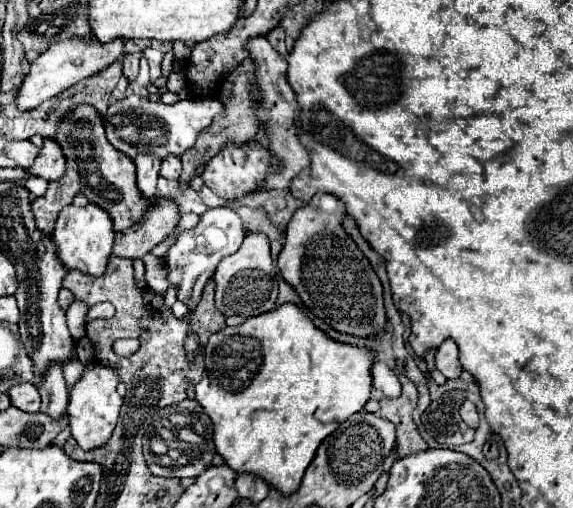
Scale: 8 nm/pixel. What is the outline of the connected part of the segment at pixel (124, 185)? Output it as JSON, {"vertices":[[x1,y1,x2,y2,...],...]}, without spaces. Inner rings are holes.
{"vertices":[[83,104,69,110,69,114,63,118,59,132,53,138,65,150,67,172,63,178,49,184,45,196,35,198,31,204,31,210,35,212,35,218,37,218,37,228,39,230,43,228,45,234,53,233,59,210,71,204,77,192,85,192,89,202,105,208,111,214,115,232,129,228,147,212,147,206,155,202,155,198,143,198,143,194,139,194,139,186,135,182,135,162,125,154,119,154,119,150,115,150,107,142,103,120,95,108]]}

